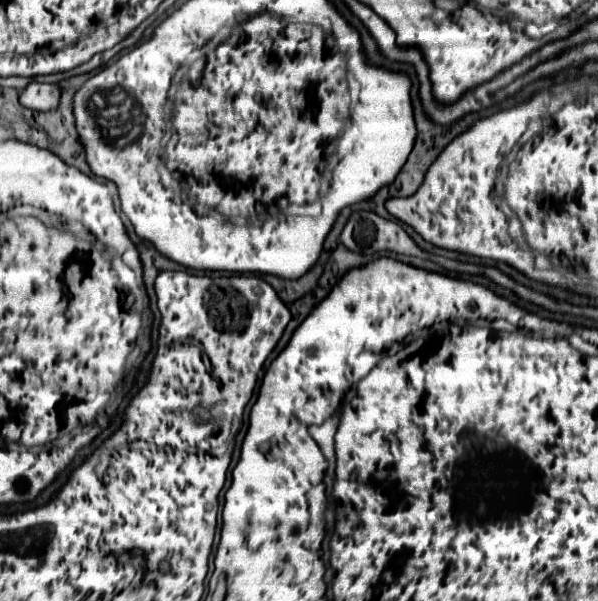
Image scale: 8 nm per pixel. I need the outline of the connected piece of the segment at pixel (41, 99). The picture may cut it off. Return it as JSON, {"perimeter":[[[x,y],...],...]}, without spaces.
{"perimeter":[[[29,83],[27,89],[21,91],[21,105],[35,111],[53,111],[57,103],[61,103],[61,87],[53,83]]]}

